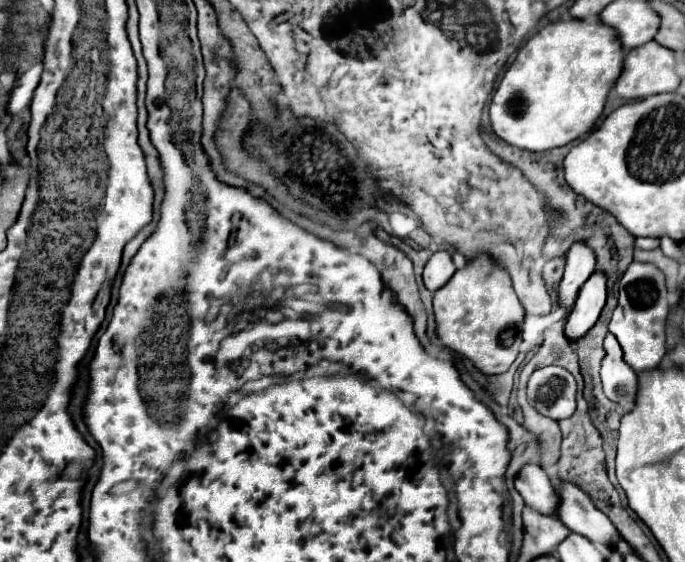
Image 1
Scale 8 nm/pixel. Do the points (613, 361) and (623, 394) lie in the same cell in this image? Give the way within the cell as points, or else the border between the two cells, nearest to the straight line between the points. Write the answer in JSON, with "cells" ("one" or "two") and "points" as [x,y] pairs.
{"cells":"one","points":[[622,378]]}

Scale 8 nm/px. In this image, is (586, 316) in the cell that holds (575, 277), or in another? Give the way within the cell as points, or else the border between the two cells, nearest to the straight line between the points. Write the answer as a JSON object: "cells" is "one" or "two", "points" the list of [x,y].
{"cells":"two","points":[[569,311],[581,287],[584,286],[585,281],[597,269]]}

